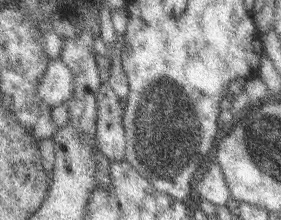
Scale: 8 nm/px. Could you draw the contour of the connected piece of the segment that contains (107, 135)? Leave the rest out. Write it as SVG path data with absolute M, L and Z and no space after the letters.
M104 83L96 91L96 109L95 143L99 153L109 163L123 161L126 141L122 125L123 107Z

